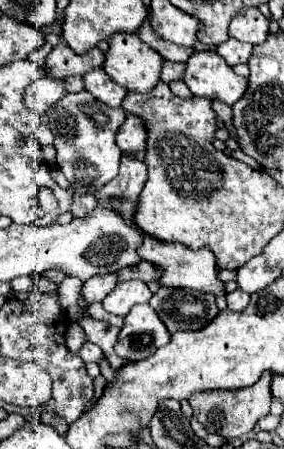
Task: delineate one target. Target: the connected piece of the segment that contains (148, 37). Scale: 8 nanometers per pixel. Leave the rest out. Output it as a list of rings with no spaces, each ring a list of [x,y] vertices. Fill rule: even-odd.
[[[143,22],[143,26],[139,28],[139,36],[141,36],[153,50],[157,50],[165,60],[169,60],[169,62],[181,62],[181,64],[185,64],[185,62],[191,58],[191,54],[193,54],[193,48],[185,48],[185,46],[179,46],[179,44],[171,44],[171,42],[167,42],[167,40],[159,38],[159,36],[151,30],[149,22]]]

